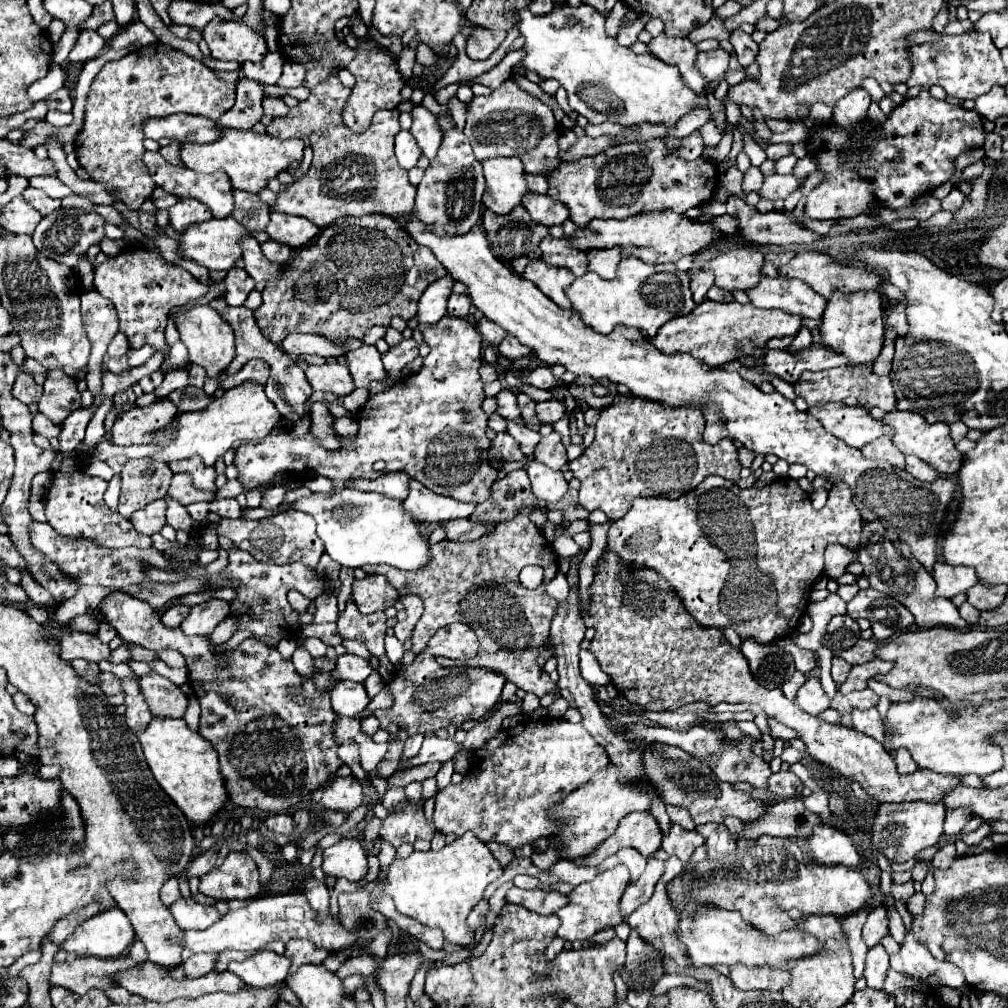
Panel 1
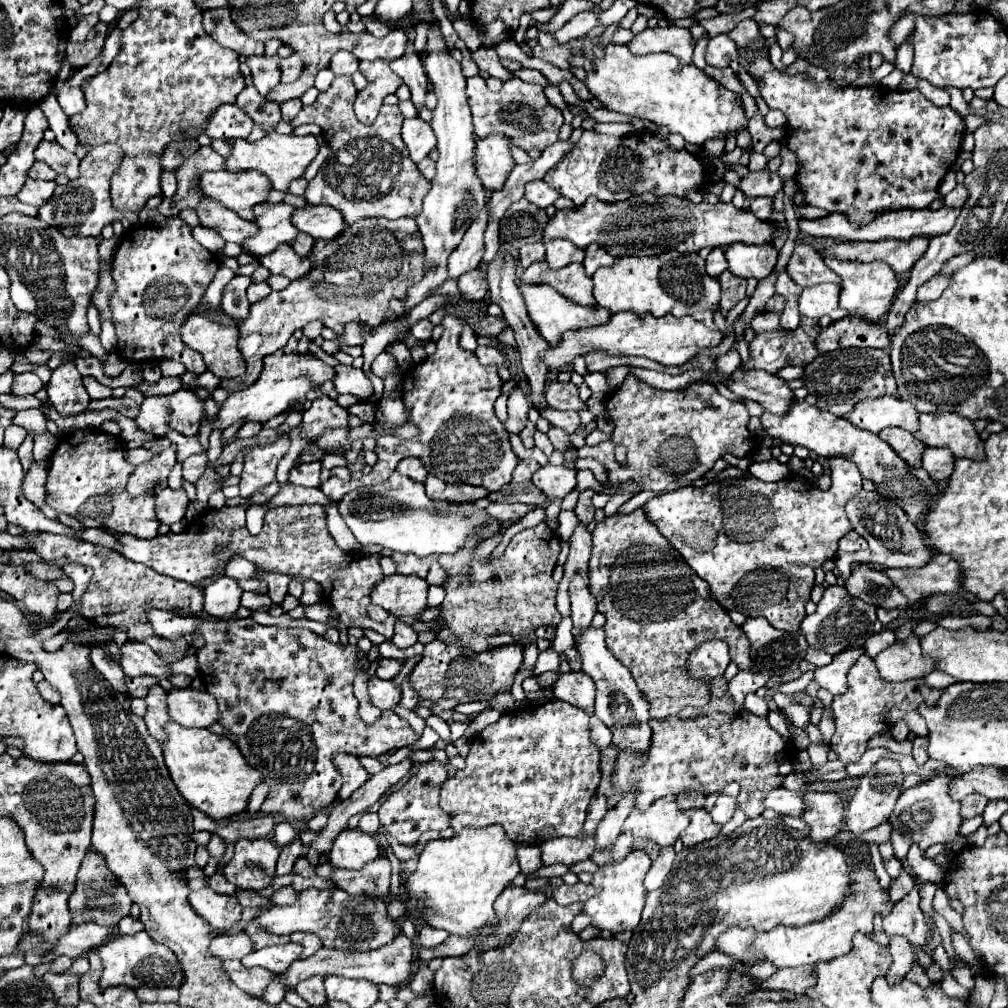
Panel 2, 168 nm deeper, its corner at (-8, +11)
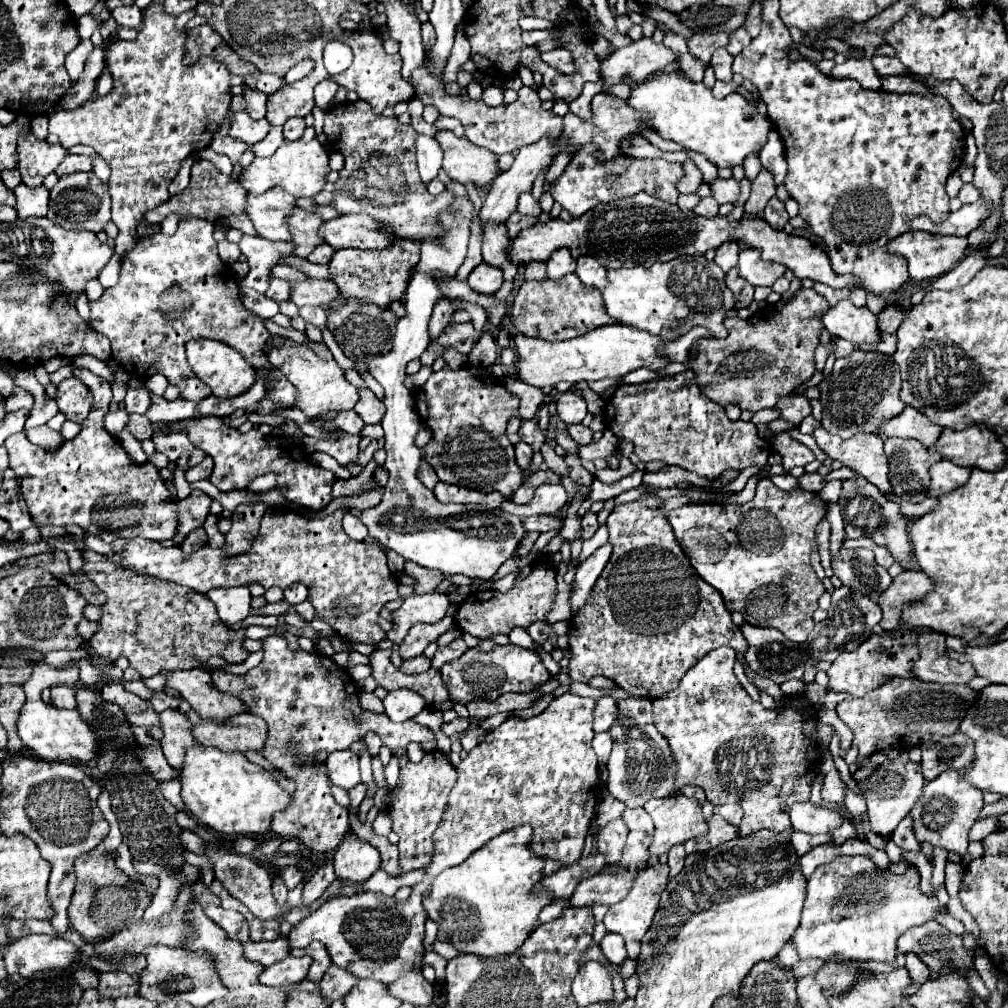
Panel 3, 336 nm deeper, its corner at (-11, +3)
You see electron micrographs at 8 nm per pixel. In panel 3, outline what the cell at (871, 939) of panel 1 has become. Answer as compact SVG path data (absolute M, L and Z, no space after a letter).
M936 920L922 926L914 926L898 938L898 952L916 954L930 970L944 966L970 966L974 954L964 948L962 936L948 932Z

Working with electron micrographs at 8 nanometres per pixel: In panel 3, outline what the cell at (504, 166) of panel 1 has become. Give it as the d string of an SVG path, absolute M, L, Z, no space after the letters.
M438 130L434 136L444 152L442 168L456 182L474 182L478 188L486 188L496 178L496 160L488 148L474 146L464 136L458 138L450 130Z

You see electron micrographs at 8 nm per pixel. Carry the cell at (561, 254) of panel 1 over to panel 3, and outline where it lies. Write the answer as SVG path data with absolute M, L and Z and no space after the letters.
M560 248L548 258L546 266L548 266L548 278L558 280L564 274L570 274L576 270L576 260L570 256L568 248Z

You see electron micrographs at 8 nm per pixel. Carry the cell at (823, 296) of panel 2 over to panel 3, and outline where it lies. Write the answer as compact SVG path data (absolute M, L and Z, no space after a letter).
M842 300L836 306L832 306L822 316L824 326L832 336L850 340L852 344L868 342L874 344L880 340L880 328L876 324L876 316L864 306L856 308L850 300Z

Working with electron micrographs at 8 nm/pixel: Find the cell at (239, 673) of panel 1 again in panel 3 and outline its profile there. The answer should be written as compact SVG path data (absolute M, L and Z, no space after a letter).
M270 636L270 638L264 640L264 660L262 660L262 664L258 664L256 668L252 668L244 676L232 676L228 672L214 670L212 680L214 680L214 684L216 684L216 688L220 692L228 692L228 694L238 696L248 706L248 712L252 712L252 714L256 714L256 716L260 716L260 718L264 718L268 722L268 740L266 740L268 744L264 746L262 754L286 778L292 778L296 782L294 800L284 812L274 816L272 832L276 836L280 836L280 838L286 838L286 840L294 838L294 840L302 842L308 850L318 852L318 854L326 854L326 852L336 850L340 840L344 840L344 834L348 830L348 810L344 806L336 804L336 800L334 800L334 796L330 792L326 766L312 764L314 752L318 752L318 750L328 750L328 752L346 750L346 748L350 748L352 742L364 738L364 734L368 730L376 732L382 738L384 746L388 746L390 750L406 748L410 742L422 744L422 748L426 752L436 750L436 738L426 726L420 726L414 720L404 720L404 722L396 724L396 722L388 720L386 714L374 714L374 712L362 710L360 704L358 704L356 684L354 684L354 680L350 680L350 676L346 674L344 668L340 668L340 666L336 668L336 662L332 658L328 658L324 654L318 654L318 652L310 654L310 652L298 650L294 654L288 648L286 638L282 638L282 636Z

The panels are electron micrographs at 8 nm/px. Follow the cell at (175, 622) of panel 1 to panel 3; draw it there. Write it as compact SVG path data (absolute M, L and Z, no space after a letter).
M86 562L82 570L108 596L102 606L104 616L98 622L100 630L96 640L90 642L96 654L106 662L116 662L124 656L130 660L130 666L138 670L140 678L152 678L160 672L198 668L210 656L222 656L228 664L242 664L248 658L248 652L242 648L246 628L226 628L216 614L216 606L204 594L148 574L128 572L112 562Z

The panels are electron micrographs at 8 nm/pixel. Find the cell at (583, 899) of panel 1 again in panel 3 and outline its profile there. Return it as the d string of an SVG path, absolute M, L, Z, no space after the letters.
M654 864L654 866L648 866L644 872L640 872L636 876L636 882L634 882L634 888L632 892L620 902L620 904L612 904L606 918L604 918L604 926L608 932L616 932L624 938L626 942L626 950L628 950L628 958L636 960L638 954L640 954L640 944L642 944L642 938L644 934L648 932L650 928L650 922L658 910L658 902L660 902L660 894L662 890L668 886L670 878L668 878L668 864Z

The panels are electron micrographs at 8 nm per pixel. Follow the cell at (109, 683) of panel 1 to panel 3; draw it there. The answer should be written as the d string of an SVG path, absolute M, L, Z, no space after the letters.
M154 692L154 696L152 696L150 704L154 706L154 710L156 710L156 712L164 712L164 710L168 710L168 708L172 708L172 710L178 710L178 706L180 706L180 700L182 700L182 698L168 696L168 694L164 694L164 692Z

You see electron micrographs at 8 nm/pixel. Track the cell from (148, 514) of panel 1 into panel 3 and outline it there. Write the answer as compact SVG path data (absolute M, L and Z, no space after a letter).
M192 490L188 500L180 500L178 502L178 512L180 512L178 532L190 534L192 530L200 528L206 516L210 514L210 504L212 504L212 498L200 490Z

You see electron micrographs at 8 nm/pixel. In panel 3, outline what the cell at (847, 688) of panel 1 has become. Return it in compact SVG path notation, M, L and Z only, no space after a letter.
M922 632L918 646L920 660L912 670L916 678L940 684L968 684L976 676L970 662L960 663L945 656L947 648L944 648L944 634Z

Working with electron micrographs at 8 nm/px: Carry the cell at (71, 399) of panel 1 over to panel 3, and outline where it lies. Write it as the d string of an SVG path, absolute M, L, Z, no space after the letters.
M66 378L58 384L56 404L60 412L72 422L84 422L92 408L92 392L88 386L76 378Z

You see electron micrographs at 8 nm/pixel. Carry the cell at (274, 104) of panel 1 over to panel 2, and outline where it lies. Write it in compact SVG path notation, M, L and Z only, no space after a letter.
M293 98L293 100L287 100L281 104L281 112L283 112L283 120L291 122L295 118L295 114L301 110L301 100L299 98Z

